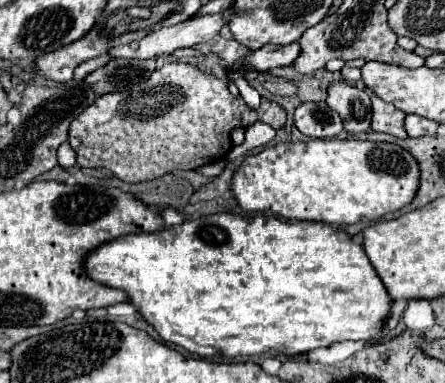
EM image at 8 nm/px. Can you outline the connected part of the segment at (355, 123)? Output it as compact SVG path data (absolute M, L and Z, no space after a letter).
M342 80L332 82L328 86L326 104L340 114L346 132L358 134L370 130L372 106L370 106L370 96L364 90L358 90Z

